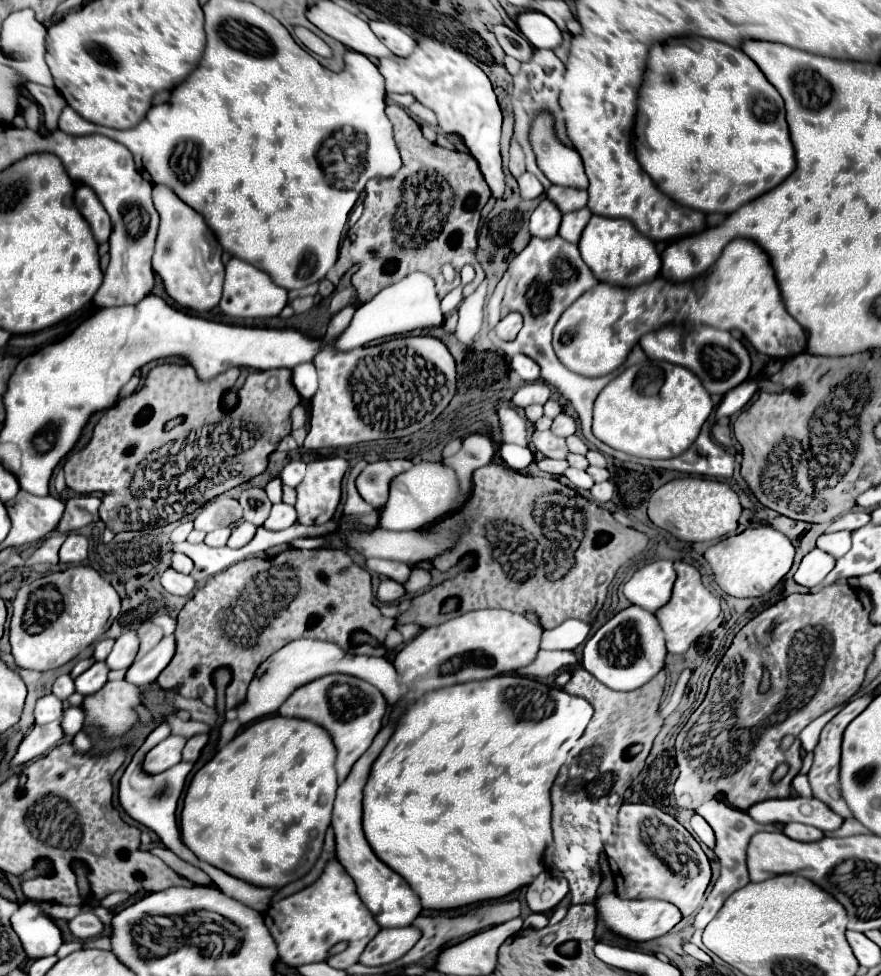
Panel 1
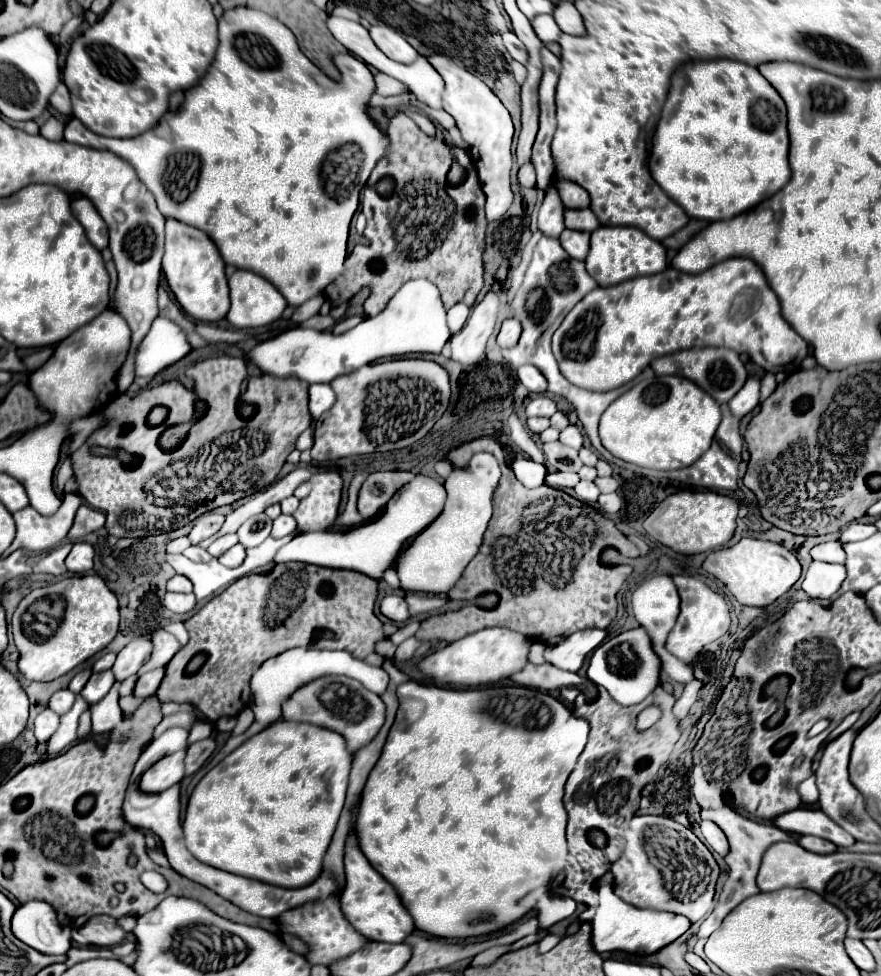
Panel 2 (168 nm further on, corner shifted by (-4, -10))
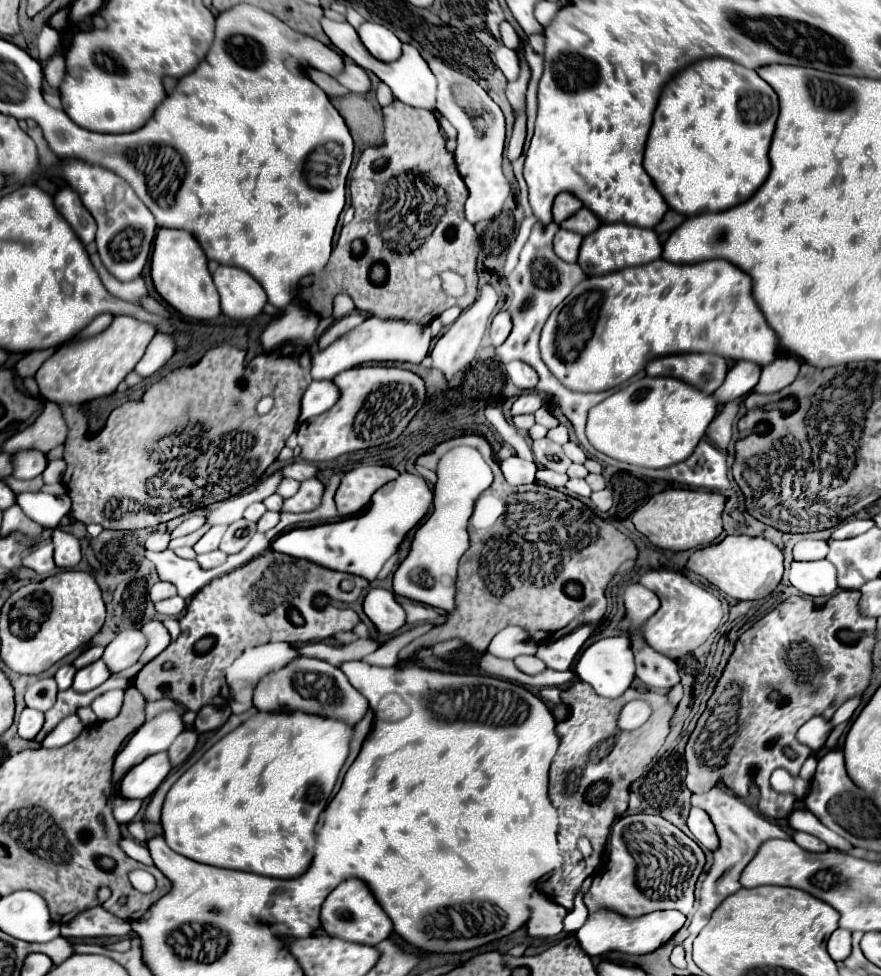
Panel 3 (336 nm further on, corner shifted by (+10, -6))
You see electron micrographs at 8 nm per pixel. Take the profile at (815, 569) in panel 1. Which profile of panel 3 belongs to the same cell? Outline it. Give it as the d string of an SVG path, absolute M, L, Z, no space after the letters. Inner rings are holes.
M809 561L809 563L791 563L789 581L795 589L805 595L833 595L837 591L837 569L831 561Z

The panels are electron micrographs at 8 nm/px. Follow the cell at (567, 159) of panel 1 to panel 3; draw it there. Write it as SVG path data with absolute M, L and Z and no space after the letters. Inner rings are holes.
M561 193L561 195L557 195L557 199L553 203L553 221L559 225L561 221L569 219L581 207L583 207L583 203L575 195Z

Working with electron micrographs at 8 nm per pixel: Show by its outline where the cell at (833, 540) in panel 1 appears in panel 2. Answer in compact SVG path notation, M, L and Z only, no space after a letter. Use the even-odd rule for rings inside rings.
M829 541L815 545L811 549L811 557L815 561L825 561L825 563L845 563L845 551L839 541Z

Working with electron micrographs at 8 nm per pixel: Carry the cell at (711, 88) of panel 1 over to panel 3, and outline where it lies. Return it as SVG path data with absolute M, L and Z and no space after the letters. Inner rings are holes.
M701 59L677 73L663 89L649 131L643 167L671 209L681 215L731 209L749 199L769 175L769 143L779 115L777 95L757 71L731 59Z

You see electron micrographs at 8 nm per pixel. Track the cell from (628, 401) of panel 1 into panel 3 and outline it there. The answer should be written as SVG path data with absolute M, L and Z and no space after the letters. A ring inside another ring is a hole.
M643 377L643 379L627 385L625 389L613 393L605 401L601 401L597 407L593 407L593 411L589 411L587 439L597 451L601 451L617 461L625 461L625 463L639 465L639 467L663 469L663 467L685 461L693 453L693 449L705 435L707 425L717 415L717 407L719 407L719 403L715 401L713 395L705 395L699 389L693 389L679 379Z

